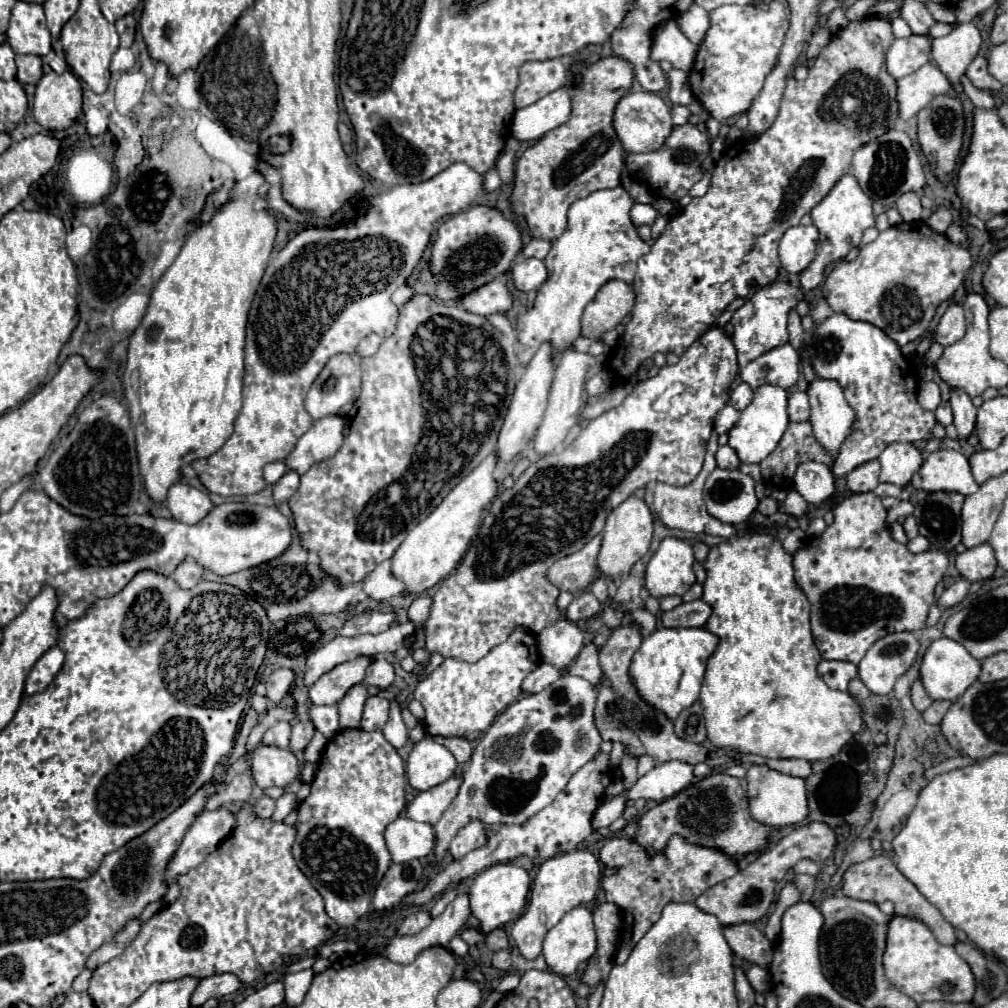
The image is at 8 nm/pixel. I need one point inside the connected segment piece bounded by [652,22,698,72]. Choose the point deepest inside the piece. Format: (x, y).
(675, 48)

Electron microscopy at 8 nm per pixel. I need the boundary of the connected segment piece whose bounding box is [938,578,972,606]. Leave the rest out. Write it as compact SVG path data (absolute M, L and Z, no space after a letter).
M964 578L956 580L950 588L946 588L946 590L944 590L944 594L940 596L938 604L940 604L940 606L954 606L954 604L962 602L962 600L964 600L964 596L968 594L970 586L972 586L972 584L970 584L968 580L964 580Z

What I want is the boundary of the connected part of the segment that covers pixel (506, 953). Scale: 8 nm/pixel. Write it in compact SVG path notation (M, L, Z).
M498 950L498 952L494 952L494 958L492 958L492 966L494 968L508 972L510 964L512 964L510 962L510 950Z

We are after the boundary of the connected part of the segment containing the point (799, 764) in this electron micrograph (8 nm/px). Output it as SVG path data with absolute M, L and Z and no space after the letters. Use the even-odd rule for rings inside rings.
M766 760L768 766L772 766L772 770L780 770L782 774L792 774L798 778L806 778L812 770L810 770L810 762L806 760Z

